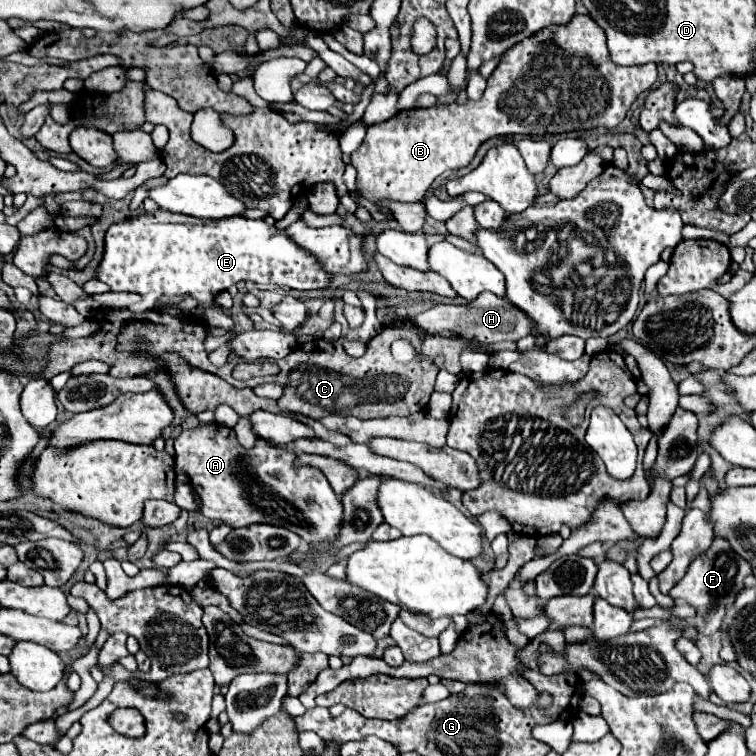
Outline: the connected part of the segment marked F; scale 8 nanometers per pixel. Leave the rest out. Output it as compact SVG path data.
M715 537L709 551L705 551L703 555L699 555L687 569L685 577L669 591L669 597L673 597L675 601L683 601L689 603L691 607L697 609L697 617L695 617L695 629L705 633L705 635L713 635L715 631L721 629L723 619L725 619L725 609L735 601L737 593L743 587L743 579L751 575L751 565L741 559L729 545L727 539Z

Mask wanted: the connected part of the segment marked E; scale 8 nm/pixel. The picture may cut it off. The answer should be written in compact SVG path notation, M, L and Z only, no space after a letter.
M157 209L153 213L129 215L123 221L113 223L105 235L105 255L97 269L99 281L107 283L113 291L133 291L145 297L145 309L153 309L155 301L161 297L183 297L191 295L199 301L197 311L203 313L207 307L219 307L215 295L229 289L239 281L255 283L275 283L281 287L297 291L327 289L331 275L321 267L315 255L299 247L285 229L267 225L265 221L255 219L197 219L191 215L179 215L171 211Z

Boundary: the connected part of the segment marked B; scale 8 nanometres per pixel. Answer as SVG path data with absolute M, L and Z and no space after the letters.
M575 15L567 25L553 25L547 27L533 37L517 43L509 49L497 69L487 79L487 89L483 91L481 99L471 101L467 99L465 105L451 103L451 105L435 105L429 109L407 109L399 111L393 119L377 125L369 125L365 141L361 147L351 155L353 167L357 169L357 185L363 191L363 197L371 203L381 199L395 199L395 201L421 201L429 191L431 183L445 171L457 171L467 167L479 145L487 139L499 135L531 135L531 137L545 137L555 133L573 133L585 131L593 127L607 127L613 129L619 125L635 99L651 89L657 81L657 65L645 63L637 67L621 67L615 65L609 57L605 33L589 15Z

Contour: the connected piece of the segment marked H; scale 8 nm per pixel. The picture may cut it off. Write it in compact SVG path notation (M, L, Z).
M481 293L479 299L475 299L473 303L467 303L467 305L435 305L435 307L419 313L411 321L413 321L413 325L417 325L421 329L429 329L429 331L437 331L437 333L449 331L463 339L477 341L481 345L499 343L499 341L519 341L519 339L527 337L529 331L533 329L533 323L529 323L529 319L525 319L525 315L521 315L521 311L517 311L517 307L513 307L507 299L497 299L497 295L493 295L493 293Z

